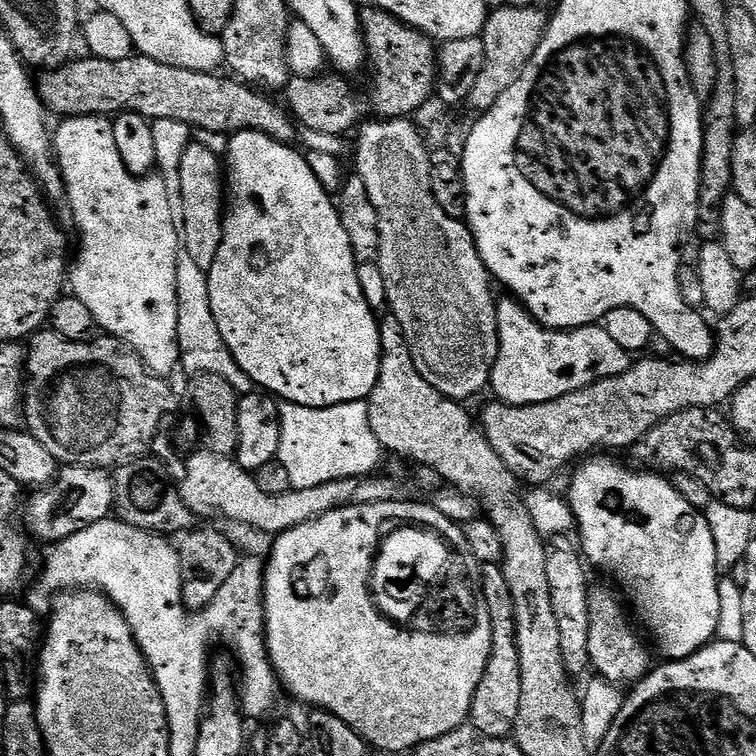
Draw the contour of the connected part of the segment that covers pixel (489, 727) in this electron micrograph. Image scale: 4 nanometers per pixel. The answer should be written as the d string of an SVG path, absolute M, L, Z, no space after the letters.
M499 563L485 564L479 571L478 592L482 597L482 607L490 618L492 645L490 658L486 662L486 670L482 674L482 680L478 682L478 688L474 690L474 700L470 706L468 720L471 727L477 728L482 734L508 738L513 735L518 718L518 702L522 700L514 602L510 598L510 586L506 586L504 569Z

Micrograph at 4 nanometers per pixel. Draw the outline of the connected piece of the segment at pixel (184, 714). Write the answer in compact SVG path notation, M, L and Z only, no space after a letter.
M118 518L88 524L70 538L57 541L51 548L42 566L42 578L30 588L26 603L41 618L49 617L56 603L56 595L77 591L78 586L96 586L107 596L127 620L134 634L135 642L143 652L144 660L152 672L153 680L164 697L164 709L168 715L168 738L173 754L190 754L198 744L198 730L206 711L206 697L210 692L210 659L208 651L215 644L225 644L232 648L240 659L244 673L238 676L238 700L242 712L249 721L260 720L276 704L278 681L276 671L268 657L268 647L264 641L264 564L256 560L241 559L234 574L222 582L222 590L206 607L191 611L185 606L182 594L182 578L179 551L170 546L167 537L148 533L140 528L122 523Z

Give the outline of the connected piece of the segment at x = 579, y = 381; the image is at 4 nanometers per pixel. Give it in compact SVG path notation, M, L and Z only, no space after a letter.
M515 298L501 299L496 306L498 318L498 358L492 367L491 391L496 391L495 399L505 404L541 404L550 402L554 398L562 398L562 394L570 394L574 390L582 390L602 378L610 378L622 374L631 368L634 360L602 326L589 326L587 328L570 328L557 330L544 328L535 320L526 319L526 309Z

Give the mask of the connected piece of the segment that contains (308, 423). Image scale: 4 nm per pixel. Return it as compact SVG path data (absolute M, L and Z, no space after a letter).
M355 400L338 406L311 408L285 403L280 409L279 461L290 474L293 489L313 488L351 476L375 473L382 449L374 430L370 430L367 400Z

